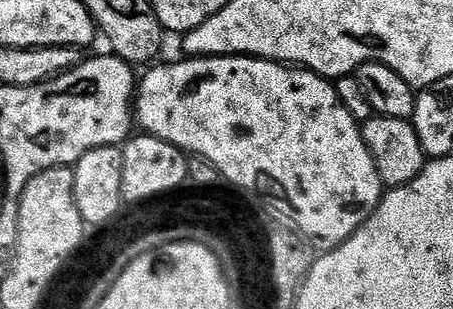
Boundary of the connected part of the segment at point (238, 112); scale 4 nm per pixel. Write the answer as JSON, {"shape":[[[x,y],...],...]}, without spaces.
{"shape":[[[185,57],[182,58],[182,63],[165,63],[162,67],[155,67],[157,65],[150,66],[145,76],[140,76],[139,86],[135,91],[135,119],[139,124],[141,123],[140,130],[142,132],[156,135],[158,139],[162,139],[163,141],[167,141],[171,145],[175,145],[176,147],[181,148],[182,151],[188,153],[193,157],[200,157],[206,161],[206,163],[212,163],[214,167],[216,167],[222,177],[222,180],[227,184],[234,183],[235,186],[239,187],[237,189],[245,189],[241,187],[253,187],[256,185],[260,179],[270,179],[271,182],[277,186],[276,190],[280,192],[280,194],[287,196],[288,199],[292,200],[292,205],[295,207],[295,215],[293,219],[295,220],[296,226],[300,228],[301,231],[304,232],[306,236],[310,240],[313,239],[322,239],[323,242],[329,243],[325,245],[336,245],[339,243],[345,242],[346,239],[351,238],[351,236],[356,233],[353,230],[353,227],[362,226],[364,223],[361,222],[361,219],[365,219],[365,213],[369,211],[369,208],[376,202],[376,199],[381,196],[383,193],[383,184],[381,182],[381,178],[379,177],[379,173],[377,172],[377,166],[375,165],[375,161],[371,157],[371,153],[367,149],[367,145],[365,144],[365,138],[361,135],[361,127],[358,125],[355,120],[351,117],[351,113],[346,107],[341,104],[339,101],[339,97],[337,96],[337,88],[334,86],[330,80],[325,79],[322,75],[317,75],[314,71],[304,70],[296,65],[286,65],[283,63],[275,63],[268,59],[258,59],[256,57]]]}

